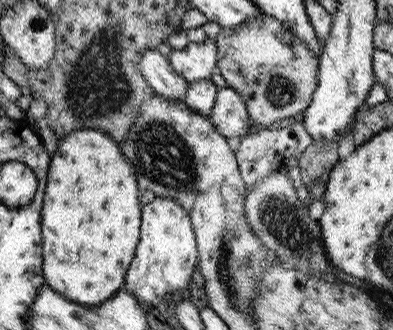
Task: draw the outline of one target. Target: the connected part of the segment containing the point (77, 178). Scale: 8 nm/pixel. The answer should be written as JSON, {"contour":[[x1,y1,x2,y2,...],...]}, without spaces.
{"contour":[[79,130,66,135,51,156,45,190,45,274,47,285,81,306,99,306,125,285,125,273,139,245,139,192,137,178,117,142,102,131]]}

